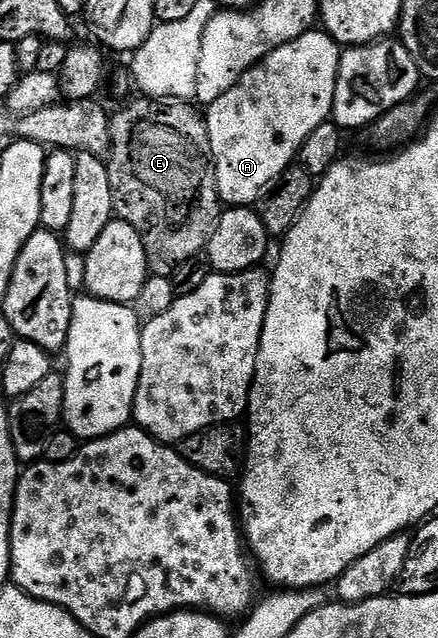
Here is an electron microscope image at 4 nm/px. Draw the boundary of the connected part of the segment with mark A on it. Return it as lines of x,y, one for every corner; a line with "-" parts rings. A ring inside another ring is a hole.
312,28
297,40
286,42
272,50
262,62
258,62
243,75
243,79
225,96
206,107
207,131
215,157
215,171
220,199
228,207
254,207
262,203
275,183
292,169
294,160
302,151
305,140
323,122
332,117
337,95
341,90
341,47
330,34

